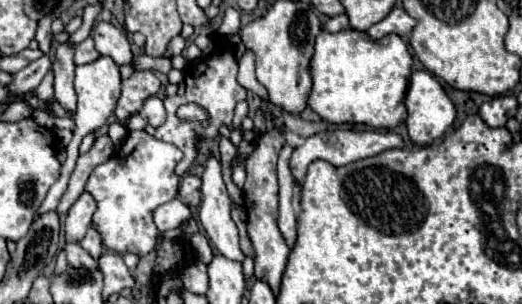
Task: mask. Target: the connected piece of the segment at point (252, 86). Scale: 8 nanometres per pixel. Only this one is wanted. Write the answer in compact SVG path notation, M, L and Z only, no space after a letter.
M246 52L240 60L240 70L238 70L238 84L250 92L256 92L264 102L268 100L266 88L256 80L254 76L254 54Z

